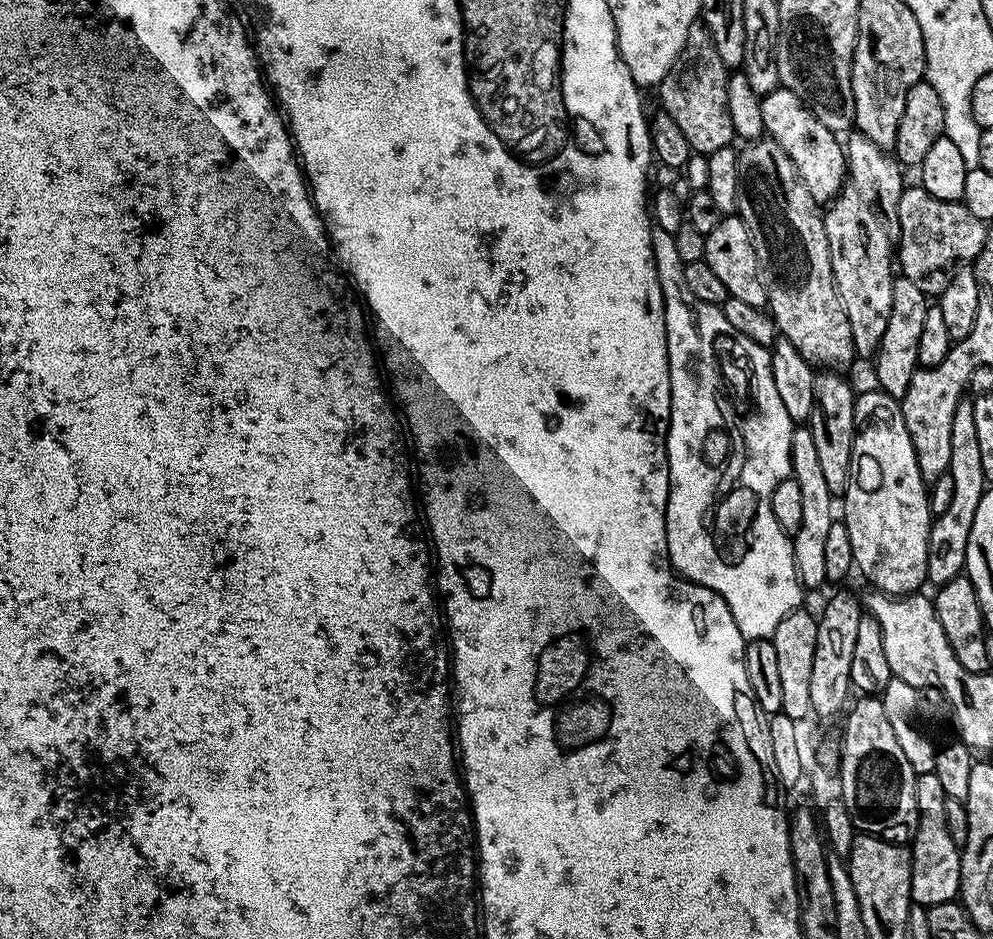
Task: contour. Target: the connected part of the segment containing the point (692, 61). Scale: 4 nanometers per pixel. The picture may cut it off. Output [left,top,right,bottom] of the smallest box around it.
[658,19,734,154]

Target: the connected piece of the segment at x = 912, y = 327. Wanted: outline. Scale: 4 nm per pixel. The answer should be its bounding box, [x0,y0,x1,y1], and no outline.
[874,274,930,401]

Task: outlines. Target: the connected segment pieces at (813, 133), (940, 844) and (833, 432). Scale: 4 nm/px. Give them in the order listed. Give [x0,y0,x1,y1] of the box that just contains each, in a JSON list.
[[760,86,846,202],[910,772,960,906],[810,370,857,494]]

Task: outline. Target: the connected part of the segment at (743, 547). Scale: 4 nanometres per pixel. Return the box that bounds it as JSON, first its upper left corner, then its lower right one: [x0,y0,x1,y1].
[652,227,806,640]

